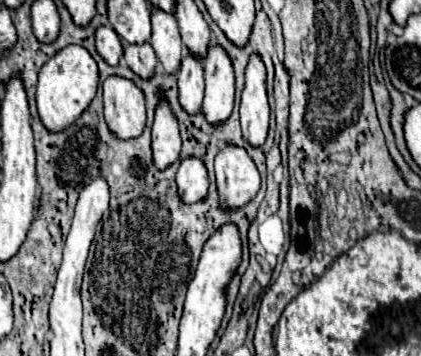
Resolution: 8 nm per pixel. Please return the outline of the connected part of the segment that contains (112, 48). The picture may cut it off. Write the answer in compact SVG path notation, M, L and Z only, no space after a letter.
M98 26L96 32L94 32L94 38L96 38L96 50L98 54L110 64L110 66L116 66L122 58L122 40L120 36L114 32L112 26Z

